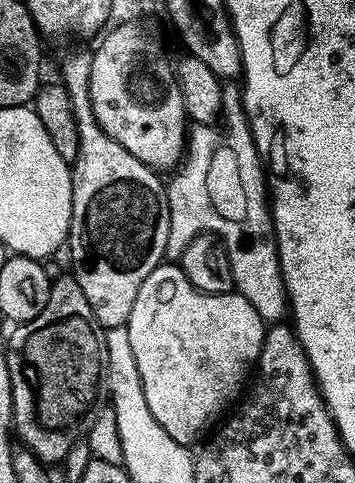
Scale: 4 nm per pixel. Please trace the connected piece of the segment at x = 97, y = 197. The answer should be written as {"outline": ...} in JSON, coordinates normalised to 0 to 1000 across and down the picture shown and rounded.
{"outline":[[[225,104],[186,114],[169,137],[169,153],[180,159],[175,176],[192,193],[214,259],[214,325],[197,344],[203,445],[192,458],[186,518],[203,524],[200,573],[211,576],[220,596],[231,596],[231,613],[242,613],[273,669],[285,677],[313,679],[358,669],[366,638],[377,638],[377,621],[389,615],[389,596],[400,596],[400,580],[411,580],[411,571],[423,571],[423,563],[434,563],[434,555],[465,540],[479,480],[479,431],[473,398],[454,362],[400,340],[400,331],[366,323],[366,315],[355,315],[332,290],[310,284],[270,255],[265,224],[254,215],[256,139],[256,110],[234,112]]]}

